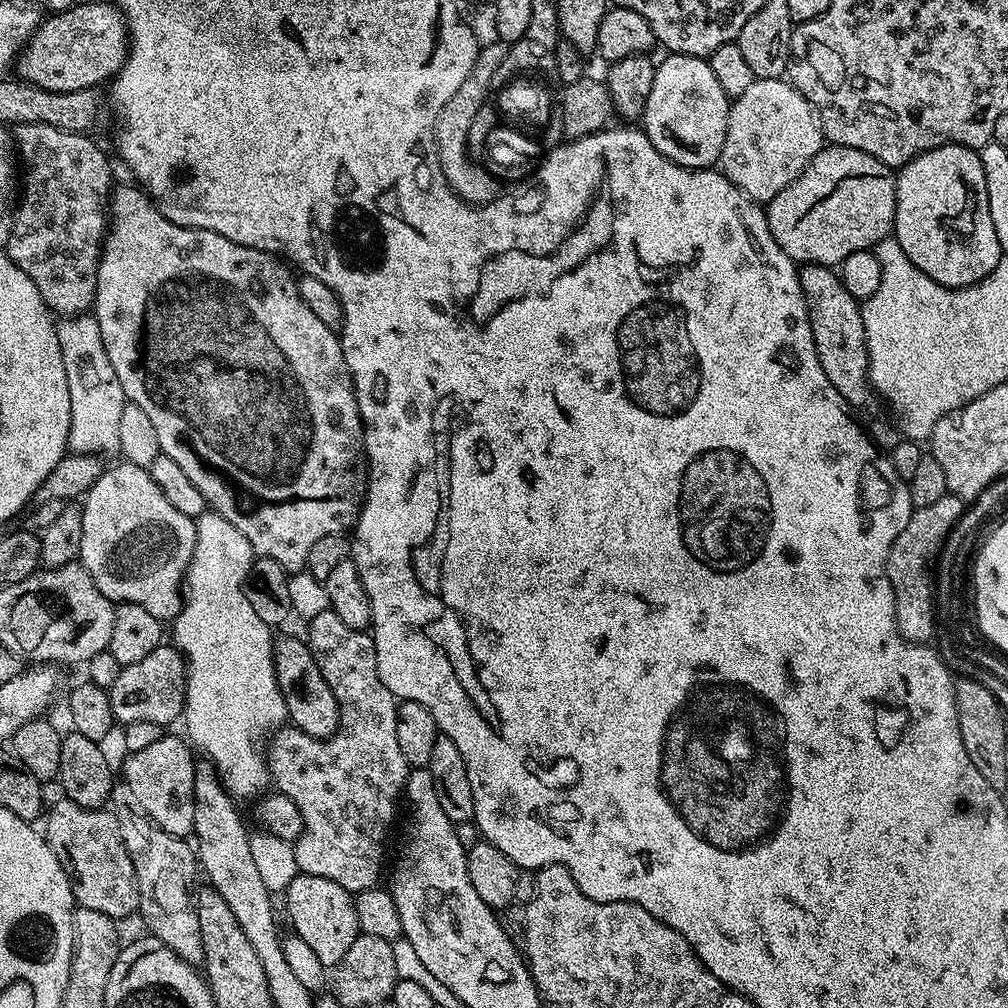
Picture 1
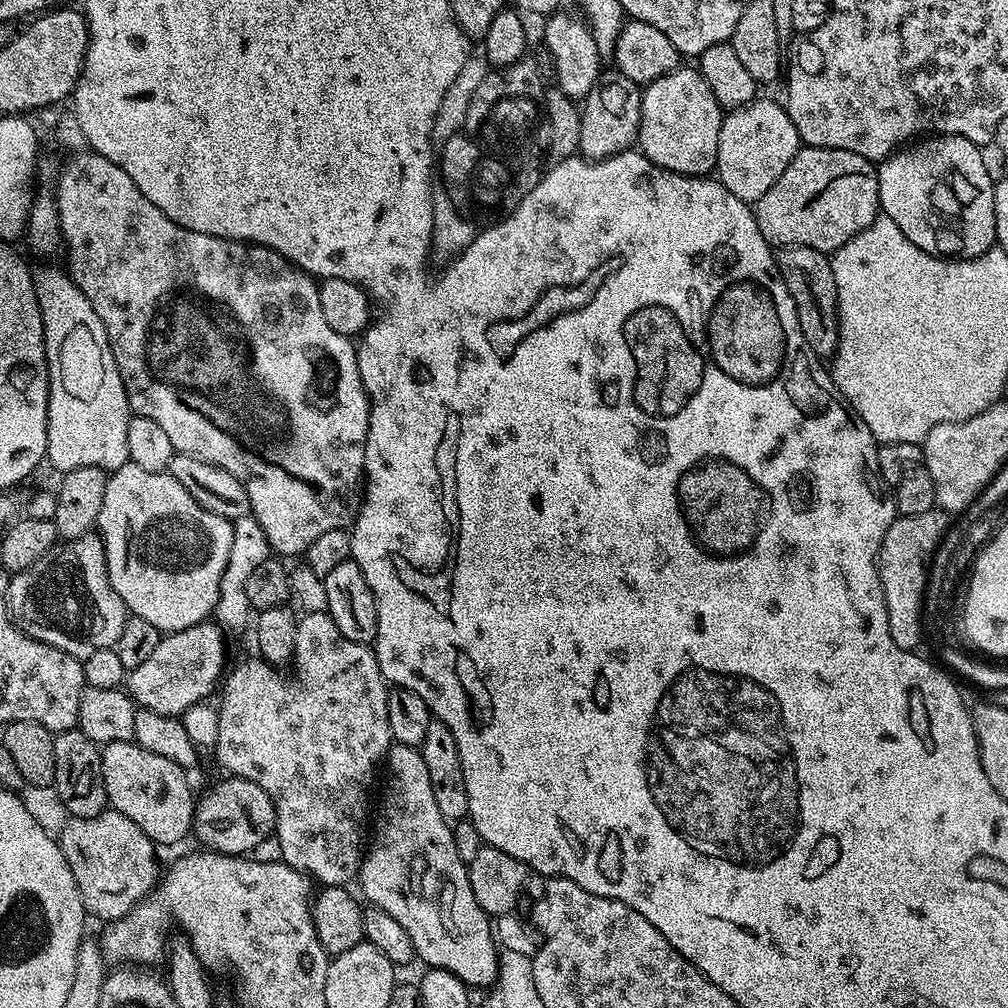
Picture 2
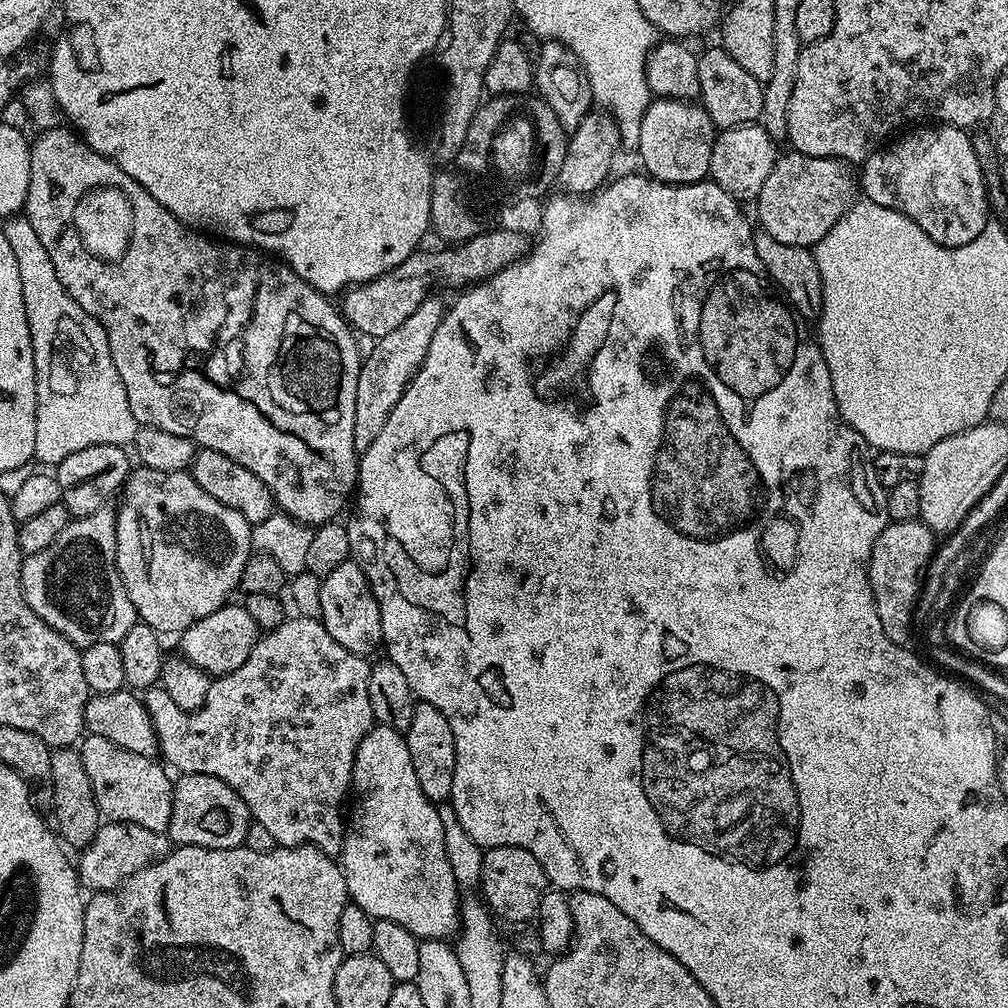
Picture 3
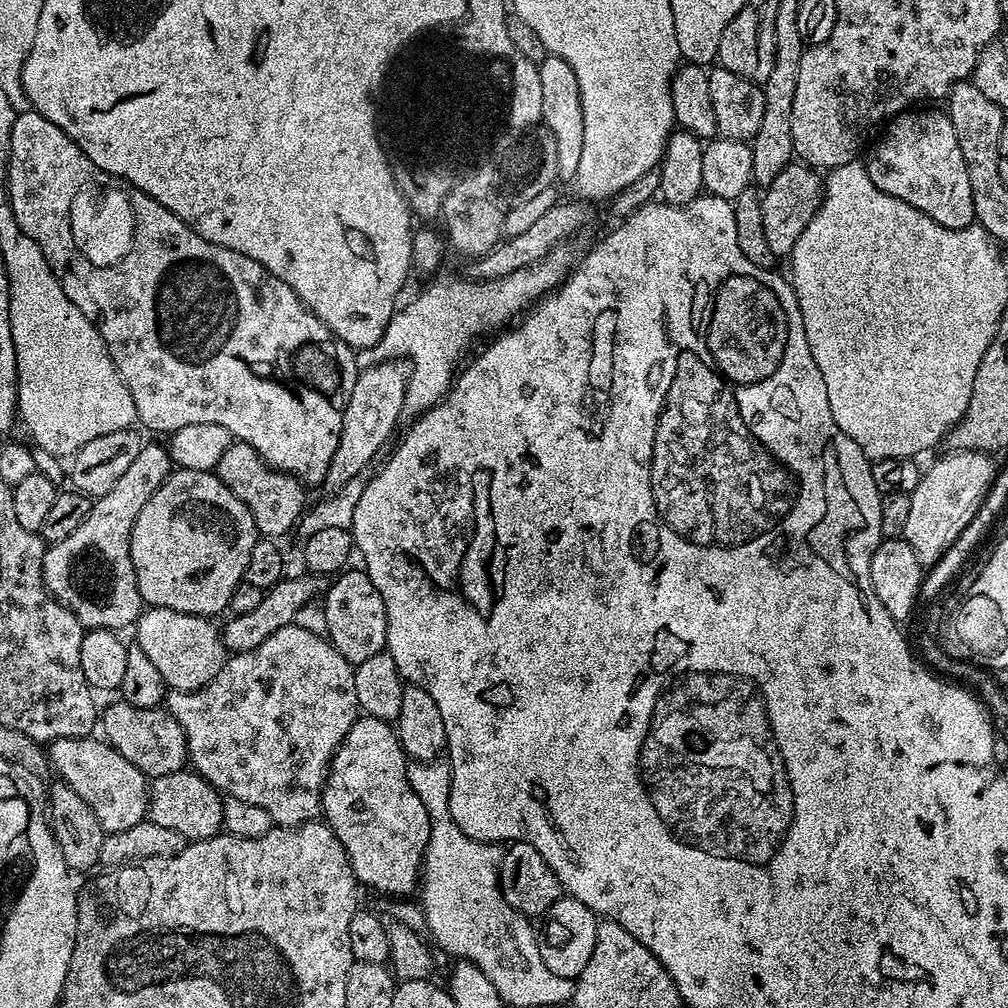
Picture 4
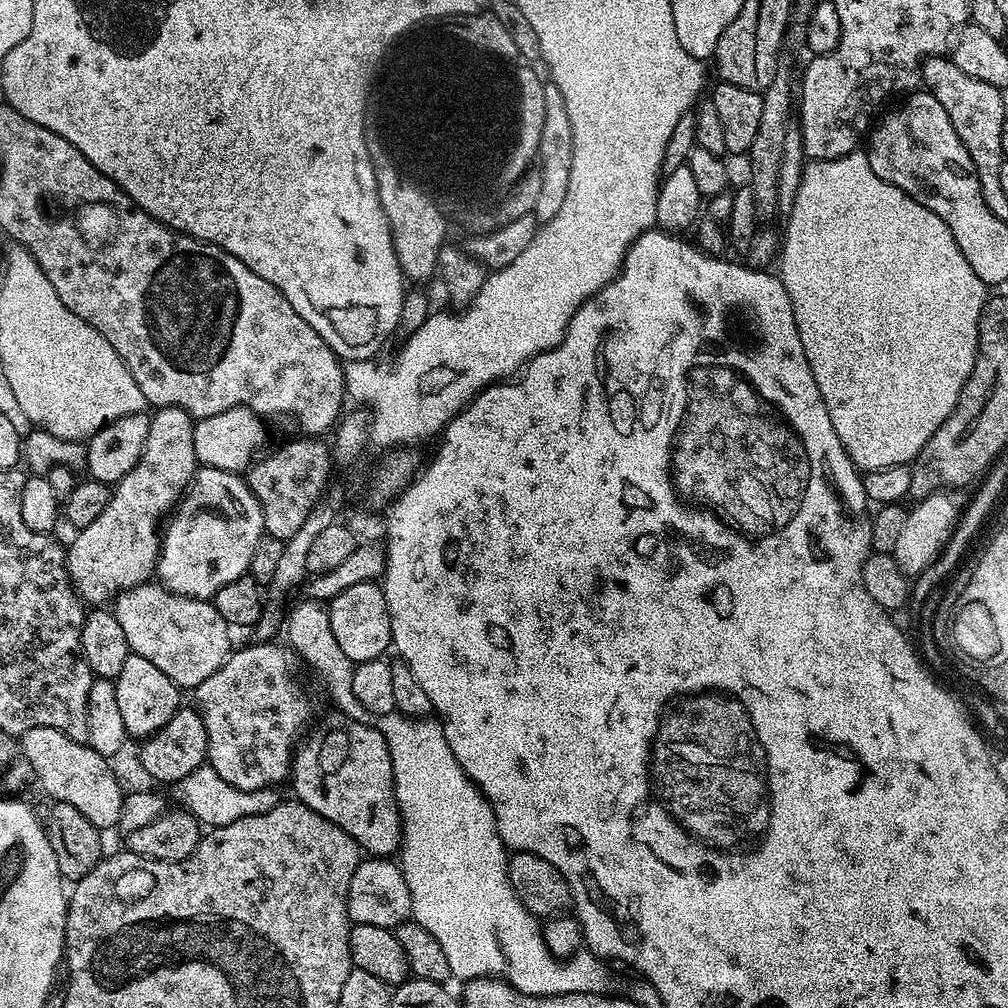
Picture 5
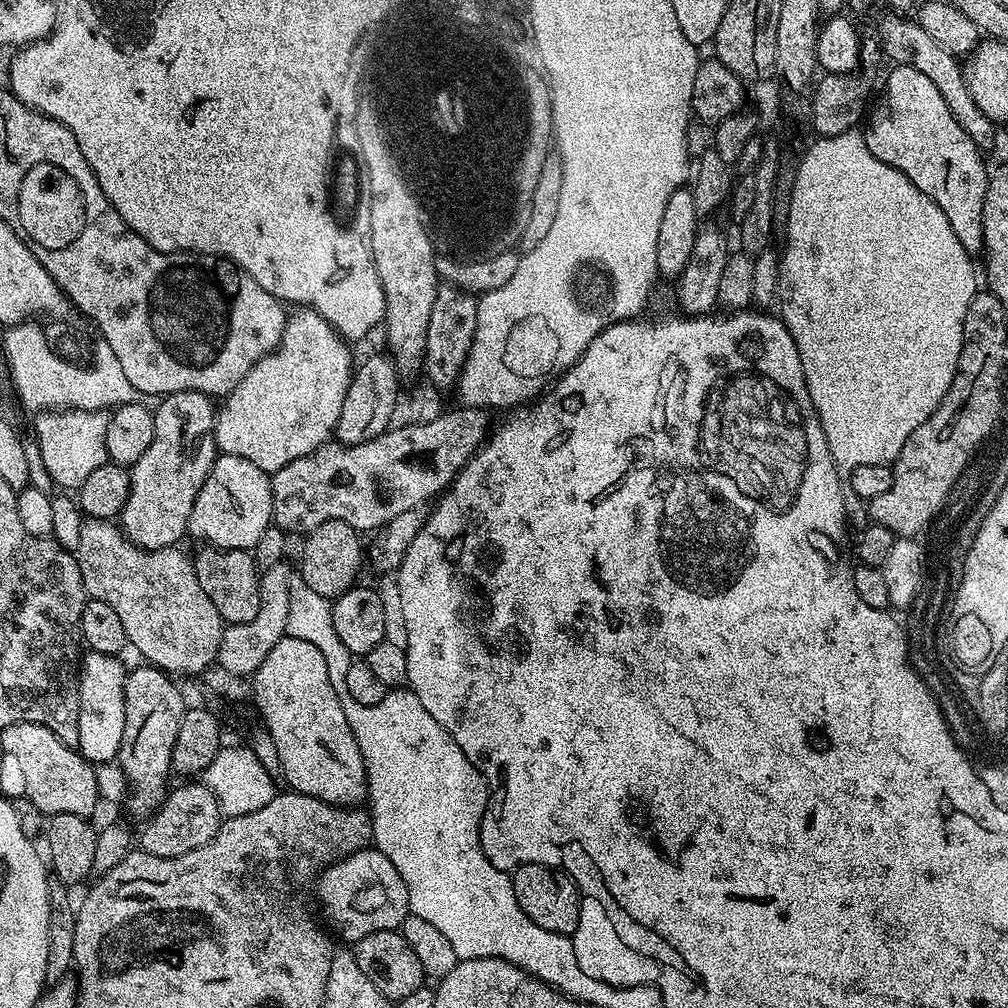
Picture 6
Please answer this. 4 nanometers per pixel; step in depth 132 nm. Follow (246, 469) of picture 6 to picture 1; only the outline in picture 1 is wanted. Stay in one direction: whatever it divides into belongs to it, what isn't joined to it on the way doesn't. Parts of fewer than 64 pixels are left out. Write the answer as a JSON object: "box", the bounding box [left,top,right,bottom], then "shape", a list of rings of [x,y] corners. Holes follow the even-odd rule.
{"box":[78,462,196,622],"shape":[[[119,462],[113,468],[105,467],[100,477],[82,496],[82,546],[78,557],[79,563],[83,564],[84,569],[90,574],[90,578],[94,578],[94,586],[98,586],[98,590],[102,590],[102,594],[110,601],[116,604],[137,604],[143,606],[150,614],[154,614],[154,618],[158,618],[162,622],[171,622],[176,619],[180,612],[182,603],[182,585],[184,575],[192,561],[194,554],[194,546],[196,545],[196,520],[193,517],[182,514],[182,510],[177,510],[169,500],[166,494],[162,494],[162,490],[158,490],[158,486],[152,481],[152,473],[142,466],[134,466],[127,462]]]}

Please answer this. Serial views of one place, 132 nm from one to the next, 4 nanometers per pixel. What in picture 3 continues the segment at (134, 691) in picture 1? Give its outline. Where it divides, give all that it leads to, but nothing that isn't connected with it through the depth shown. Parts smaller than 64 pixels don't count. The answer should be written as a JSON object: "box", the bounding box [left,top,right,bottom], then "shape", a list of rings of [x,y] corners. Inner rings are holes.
{"box":[178,602,261,678],"shape":[[[229,602],[214,610],[214,614],[206,614],[206,618],[194,622],[186,631],[179,633],[178,640],[184,651],[181,652],[183,659],[215,678],[230,674],[230,670],[238,670],[238,666],[250,658],[250,650],[254,650],[261,635],[261,628],[256,625],[254,618],[250,618],[250,614],[246,614],[243,603]]]}

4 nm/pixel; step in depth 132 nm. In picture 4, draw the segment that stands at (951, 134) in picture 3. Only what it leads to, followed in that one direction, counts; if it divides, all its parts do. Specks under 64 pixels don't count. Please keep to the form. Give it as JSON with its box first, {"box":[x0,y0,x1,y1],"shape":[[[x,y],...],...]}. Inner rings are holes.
{"box":[866,110,974,228],"shape":[[[909,110],[887,121],[880,141],[866,159],[870,182],[891,196],[902,198],[922,214],[947,228],[973,227],[974,198],[970,194],[970,174],[966,158],[958,147],[958,134],[943,111]]]}

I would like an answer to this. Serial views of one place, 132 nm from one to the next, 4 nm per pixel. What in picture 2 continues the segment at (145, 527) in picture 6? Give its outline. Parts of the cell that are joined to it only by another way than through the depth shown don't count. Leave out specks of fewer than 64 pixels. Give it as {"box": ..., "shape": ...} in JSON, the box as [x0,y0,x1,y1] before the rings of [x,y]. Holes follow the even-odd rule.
{"box":[8,531,126,658],"shape":[[[91,531],[82,538],[57,542],[50,551],[42,554],[42,558],[38,558],[38,562],[34,562],[34,566],[15,573],[8,581],[8,611],[12,613],[16,626],[26,635],[72,656],[83,658],[94,654],[94,650],[113,647],[118,642],[118,634],[122,634],[126,609],[122,598],[118,598],[110,586],[106,552],[99,535]]]}

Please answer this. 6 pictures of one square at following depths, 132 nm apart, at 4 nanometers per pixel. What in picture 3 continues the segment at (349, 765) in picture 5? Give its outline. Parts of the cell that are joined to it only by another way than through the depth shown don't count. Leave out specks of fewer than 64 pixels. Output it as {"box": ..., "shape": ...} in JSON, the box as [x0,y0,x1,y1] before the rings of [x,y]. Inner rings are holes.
{"box":[338,724,462,940],"shape":[[[376,724],[362,738],[354,758],[351,795],[357,796],[352,816],[347,817],[344,845],[338,863],[344,869],[351,903],[358,905],[373,921],[398,922],[410,930],[417,940],[443,940],[455,937],[460,930],[462,889],[450,870],[446,858],[446,838],[438,807],[422,794],[414,762],[410,762],[410,746],[405,733],[385,724]]]}

